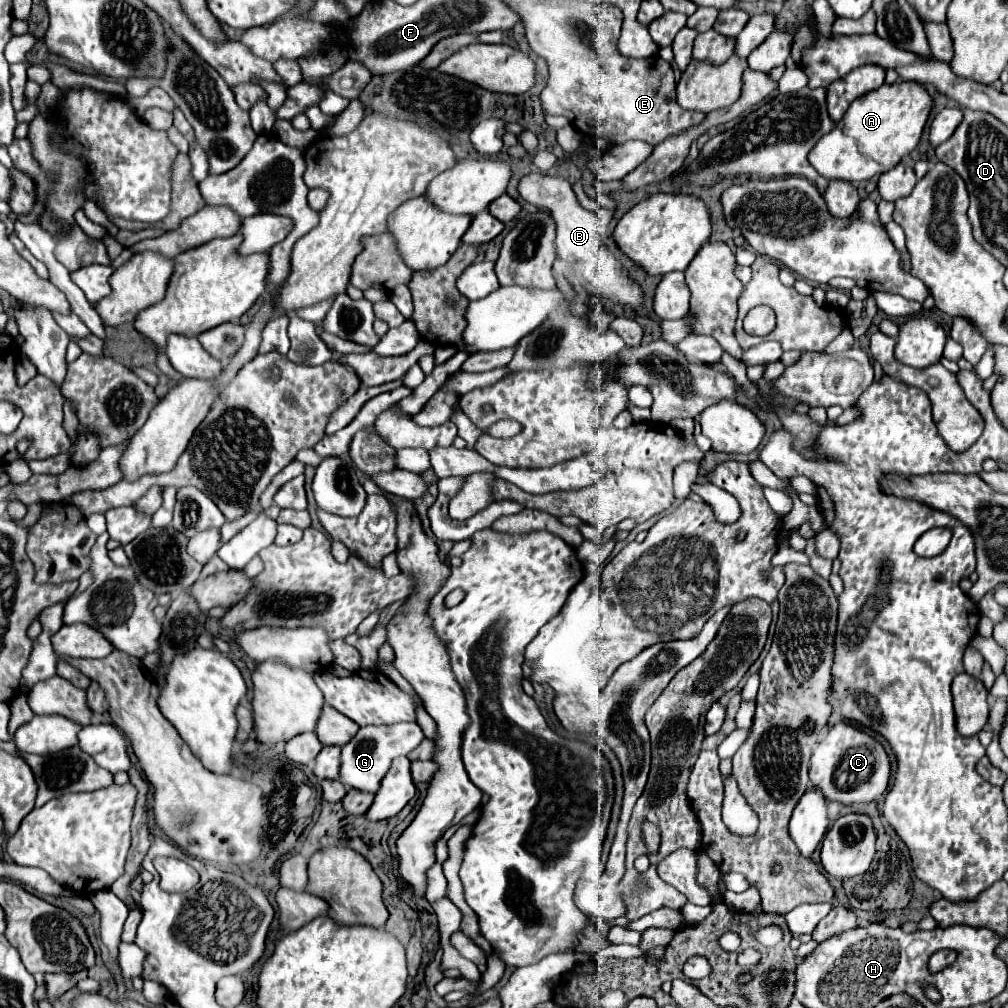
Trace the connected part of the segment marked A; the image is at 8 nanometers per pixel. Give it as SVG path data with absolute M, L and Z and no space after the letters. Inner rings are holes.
M898 81L894 85L882 85L880 89L852 101L836 127L808 153L808 161L826 179L850 183L868 181L886 173L900 163L904 155L916 149L930 109L932 97L920 83Z

